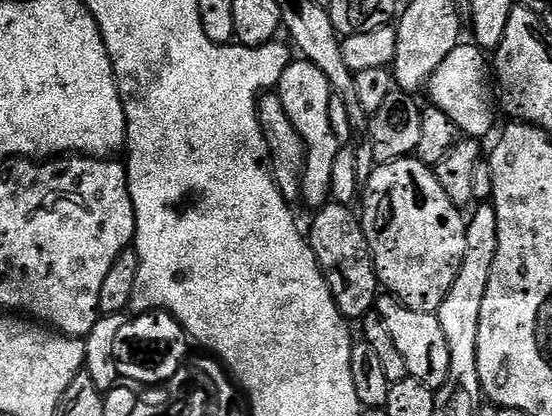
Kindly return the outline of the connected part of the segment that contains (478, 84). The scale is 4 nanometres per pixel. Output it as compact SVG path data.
M462 42L450 50L450 58L446 58L446 62L434 70L426 89L427 95L432 95L431 103L434 107L445 112L455 122L457 129L468 138L484 138L496 124L496 112L498 116L494 88L490 83L489 69L488 72L484 69L483 55L485 53L475 43Z

